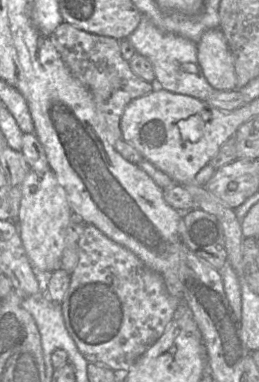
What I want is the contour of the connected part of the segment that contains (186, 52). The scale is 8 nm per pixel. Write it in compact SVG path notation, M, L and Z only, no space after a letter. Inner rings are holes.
M146 16L141 17L137 29L127 39L136 53L146 57L152 64L155 78L163 89L206 101L215 90L206 80L198 64L197 44L182 36L157 28Z

